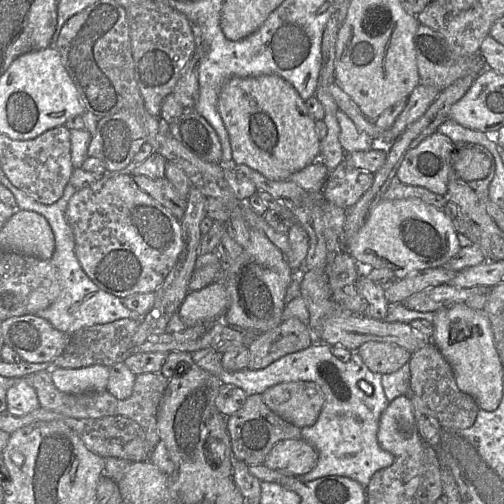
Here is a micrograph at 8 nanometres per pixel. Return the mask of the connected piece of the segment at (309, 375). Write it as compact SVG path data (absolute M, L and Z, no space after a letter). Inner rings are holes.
M314 342L303 350L279 358L263 369L250 370L245 368L235 372L228 372L222 368L222 354L212 348L208 348L192 352L192 359L194 364L218 377L222 384L232 384L241 388L247 397L253 394L262 394L266 389L284 382L309 381L315 382L320 386L324 394L324 404L319 417L314 425L301 429L302 439L317 450L318 461L316 466L308 473L296 476L301 481L308 482L332 475L343 476L357 481L366 489L371 477L377 471L393 464L393 455L383 450L377 440L380 416L389 404L381 385L382 374L371 372L362 362L356 351L351 351L349 361L344 363L333 356L331 346L322 342ZM361 380L372 386L373 393L371 395L367 395L359 388Z

